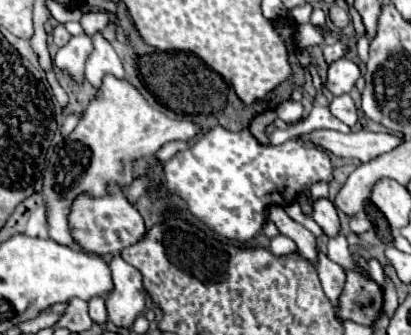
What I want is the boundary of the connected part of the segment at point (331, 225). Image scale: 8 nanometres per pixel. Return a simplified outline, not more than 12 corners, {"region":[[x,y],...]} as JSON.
{"region":[[318,199],[312,219],[324,235],[336,237],[340,231],[338,213],[332,201]]}

